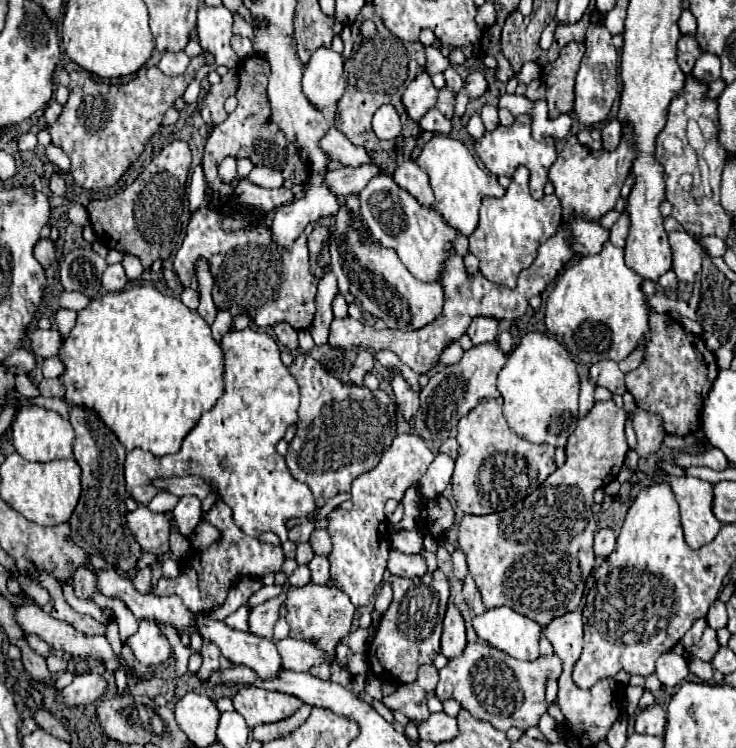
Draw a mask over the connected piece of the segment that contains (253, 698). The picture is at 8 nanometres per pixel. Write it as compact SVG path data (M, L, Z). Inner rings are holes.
M252 685L240 687L240 691L234 697L234 707L238 713L244 715L246 725L250 729L254 729L256 725L288 719L300 705L302 701L292 695L264 691Z

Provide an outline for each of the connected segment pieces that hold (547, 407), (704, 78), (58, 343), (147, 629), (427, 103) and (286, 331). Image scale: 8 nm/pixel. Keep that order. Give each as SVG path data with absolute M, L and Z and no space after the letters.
M544 333L524 335L498 373L498 389L504 397L508 427L530 443L564 447L578 421L578 385L576 363L562 343Z
M706 51L706 53L696 61L696 65L694 65L694 69L692 69L692 77L694 77L696 81L700 81L700 83L710 83L710 81L718 79L718 77L720 77L720 59L718 59L716 55L712 55L712 53Z
M36 329L36 331L30 331L28 333L28 339L30 339L30 347L34 351L34 355L42 357L42 359L48 359L48 357L54 357L58 355L60 347L62 347L62 335L58 329L48 329L48 331L42 331L42 329Z
M142 621L136 635L128 639L130 649L142 665L158 665L172 657L172 647L156 623Z
M422 73L418 75L406 89L404 97L402 97L402 103L408 111L408 115L414 119L414 121L420 121L420 117L430 109L434 107L436 103L436 87L432 85L432 79L428 73Z
M276 323L274 333L284 347L288 347L290 351L298 351L298 331L294 327L290 327L288 323Z

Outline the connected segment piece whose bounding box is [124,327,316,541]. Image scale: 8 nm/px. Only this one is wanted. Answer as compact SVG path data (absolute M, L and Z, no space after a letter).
M250 327L236 331L230 329L222 337L224 357L226 357L226 371L224 371L224 383L226 393L216 401L216 405L200 417L196 427L184 437L182 447L174 455L154 457L148 451L132 449L126 455L124 463L124 477L126 477L126 491L140 503L148 505L154 495L158 495L164 489L158 489L152 485L156 479L168 479L168 477L184 477L184 475L200 475L206 483L216 485L220 495L224 497L226 505L232 509L233 520L242 523L244 531L274 531L282 541L288 539L286 521L308 517L314 513L316 503L312 499L312 491L306 483L300 483L292 477L292 473L286 467L286 461L282 455L278 455L276 445L284 437L286 429L296 423L298 419L298 383L290 375L288 367L280 359L278 343L262 331L254 331Z

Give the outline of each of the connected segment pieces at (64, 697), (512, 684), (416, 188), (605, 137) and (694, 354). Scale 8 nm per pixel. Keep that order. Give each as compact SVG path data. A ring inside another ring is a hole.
M98 673L76 675L74 681L58 693L58 697L66 705L90 705L106 693L106 687L106 679Z
M468 643L462 655L450 659L446 667L440 669L436 697L440 701L456 699L474 719L488 721L500 731L508 731L510 727L526 731L536 727L538 719L546 713L546 679L558 679L560 673L562 663L556 653L550 657L538 657L536 661L518 661L490 645Z
M410 159L406 163L402 163L396 171L394 171L394 181L406 189L418 203L436 209L434 205L434 195L432 195L432 187L428 183L428 175Z
M614 119L614 121L608 121L602 129L602 149L604 151L614 151L618 147L622 139L622 125Z
M650 313L650 343L644 351L644 359L638 365L638 369L626 373L626 389L632 393L632 397L636 399L636 405L644 407L646 411L660 415L662 419L662 427L666 433L670 435L690 435L696 433L700 429L700 413L702 413L702 405L704 399L714 383L718 375L718 365L716 365L716 357L714 353L706 347L704 339L692 333L686 333L684 327L672 319L666 313Z

